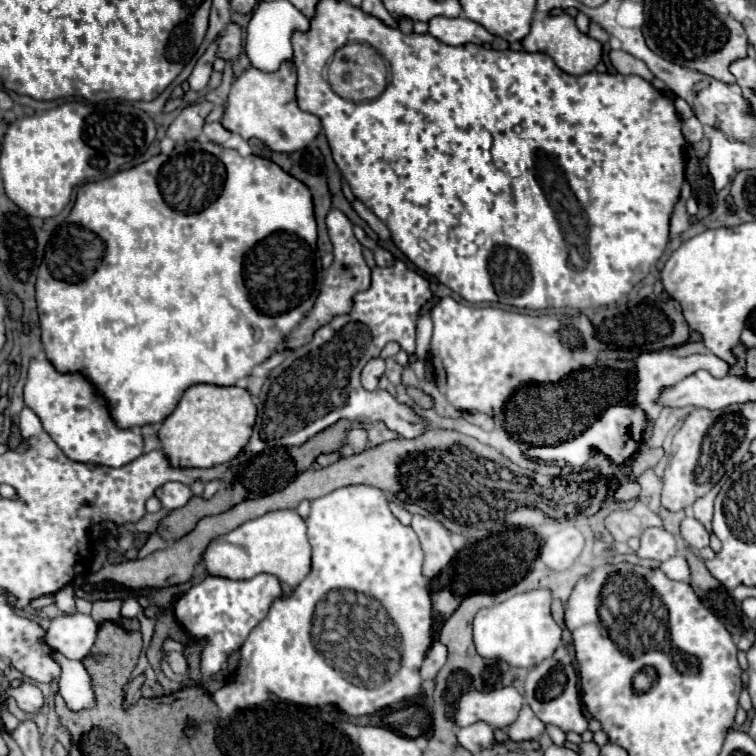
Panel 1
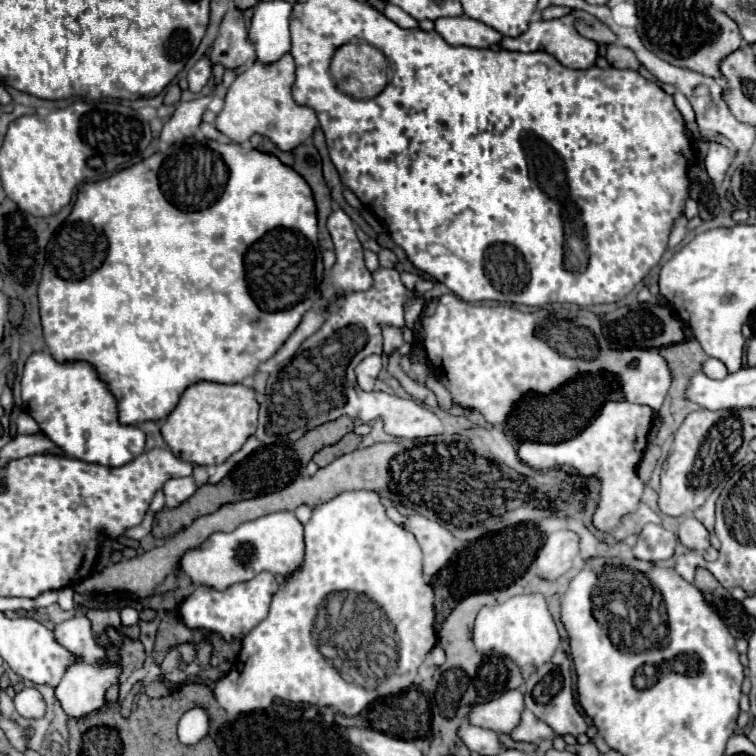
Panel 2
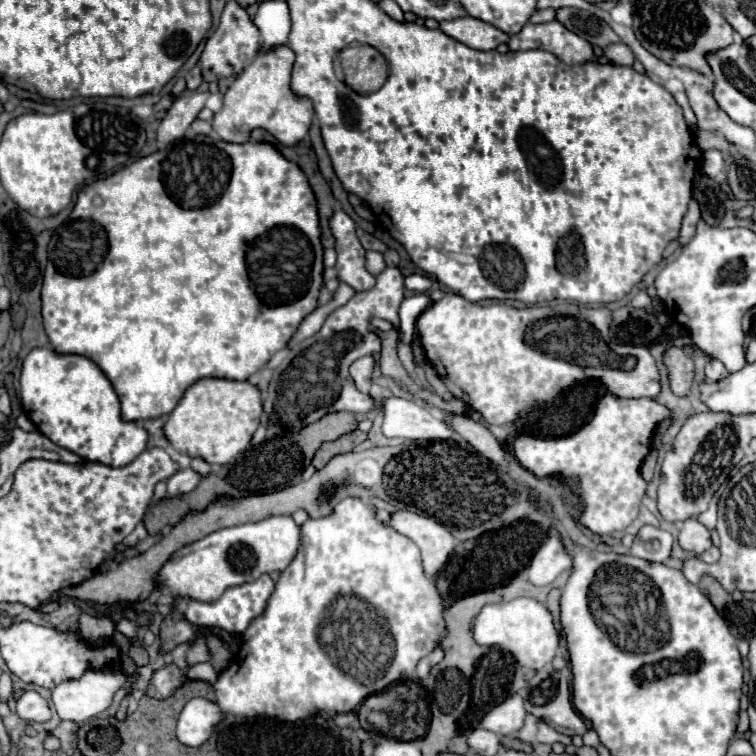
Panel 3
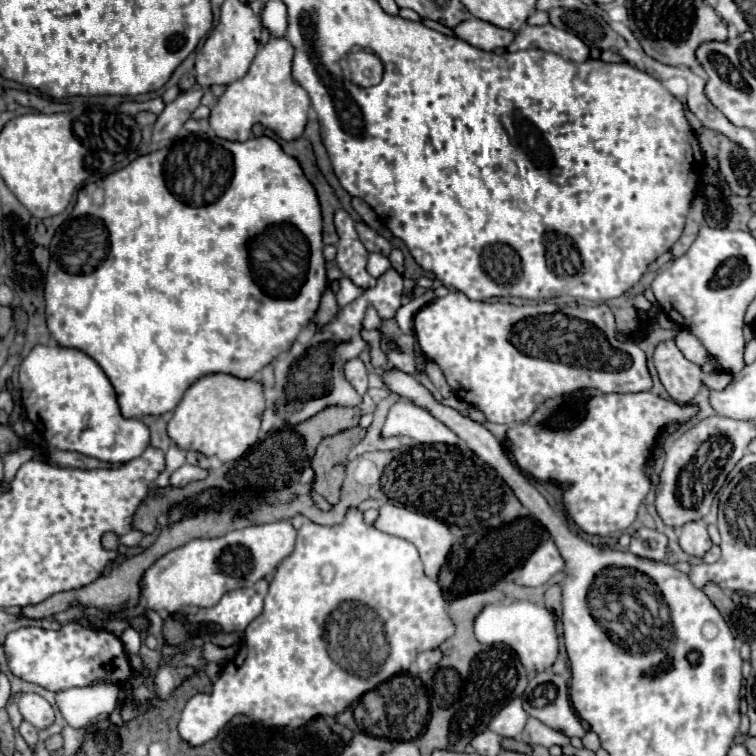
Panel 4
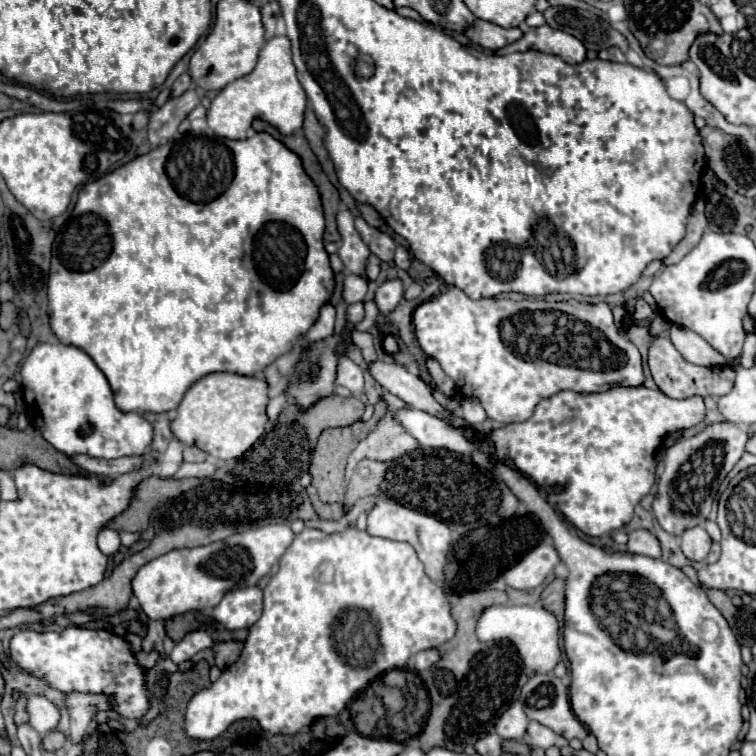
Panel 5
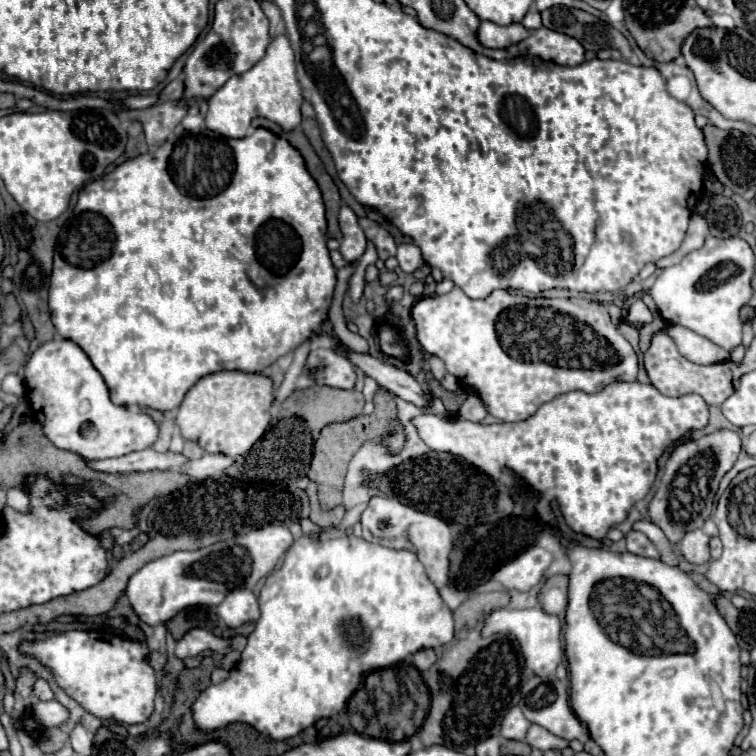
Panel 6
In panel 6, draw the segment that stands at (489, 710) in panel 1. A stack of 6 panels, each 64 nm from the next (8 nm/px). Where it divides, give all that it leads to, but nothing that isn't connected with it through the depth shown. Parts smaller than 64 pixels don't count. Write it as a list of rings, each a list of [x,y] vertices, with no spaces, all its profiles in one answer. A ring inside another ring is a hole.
[[[512,708],[504,720],[502,720],[502,736],[510,738],[510,740],[524,740],[526,732],[530,728],[530,722],[526,720],[526,716],[522,714],[520,708]]]

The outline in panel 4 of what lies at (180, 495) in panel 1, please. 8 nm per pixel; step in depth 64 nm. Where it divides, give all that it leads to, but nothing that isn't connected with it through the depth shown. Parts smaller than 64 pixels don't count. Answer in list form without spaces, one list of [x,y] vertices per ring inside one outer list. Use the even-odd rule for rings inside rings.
[[[184,464],[170,476],[170,484],[172,486],[186,486],[192,480],[204,480],[208,474],[210,474],[210,470],[204,470],[200,466],[192,466],[192,464]]]

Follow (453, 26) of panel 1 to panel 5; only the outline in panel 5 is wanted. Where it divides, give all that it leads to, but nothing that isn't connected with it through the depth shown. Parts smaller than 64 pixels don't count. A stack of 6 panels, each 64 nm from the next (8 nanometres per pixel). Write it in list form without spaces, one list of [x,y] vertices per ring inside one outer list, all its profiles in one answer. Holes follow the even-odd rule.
[[[474,20],[472,28],[468,28],[466,38],[484,48],[484,50],[498,50],[502,46],[508,46],[516,40],[522,38],[522,30],[520,28],[502,28],[498,24],[486,22],[486,20]]]

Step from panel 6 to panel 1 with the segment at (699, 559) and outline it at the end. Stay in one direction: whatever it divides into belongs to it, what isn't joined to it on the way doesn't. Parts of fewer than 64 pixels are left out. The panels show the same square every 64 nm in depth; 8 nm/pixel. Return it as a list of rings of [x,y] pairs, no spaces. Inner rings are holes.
[[[692,516],[684,518],[680,524],[680,536],[684,538],[684,542],[692,548],[692,550],[702,550],[708,546],[708,532],[706,528]]]

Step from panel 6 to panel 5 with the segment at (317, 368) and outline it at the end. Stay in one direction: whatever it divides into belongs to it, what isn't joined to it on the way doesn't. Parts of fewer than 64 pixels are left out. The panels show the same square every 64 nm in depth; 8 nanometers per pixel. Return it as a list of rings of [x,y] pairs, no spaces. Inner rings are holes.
[[[340,356],[336,364],[336,388],[348,390],[350,394],[360,396],[362,386],[364,386],[364,378],[362,378],[360,366],[354,364],[350,358]]]

